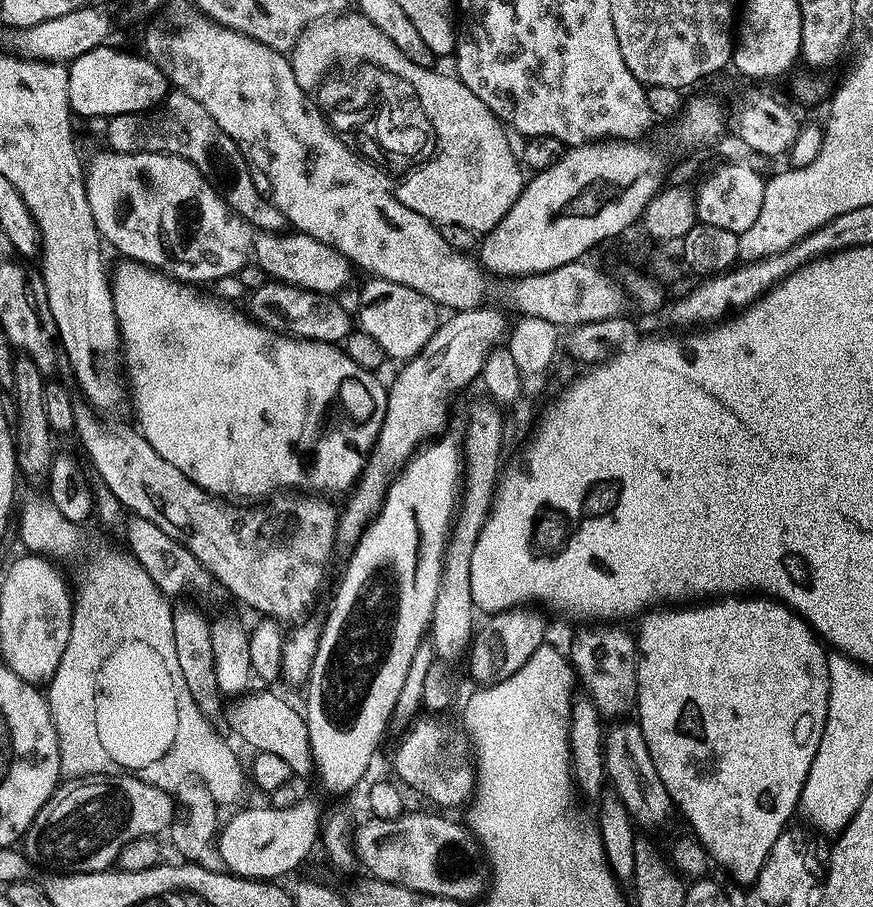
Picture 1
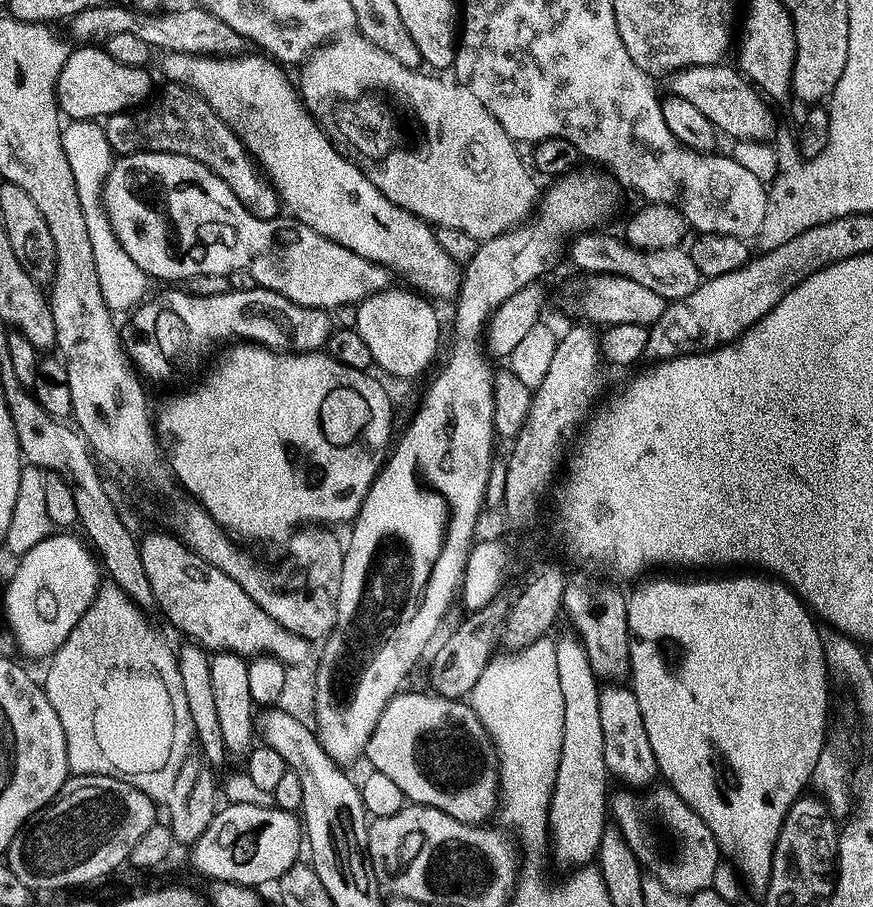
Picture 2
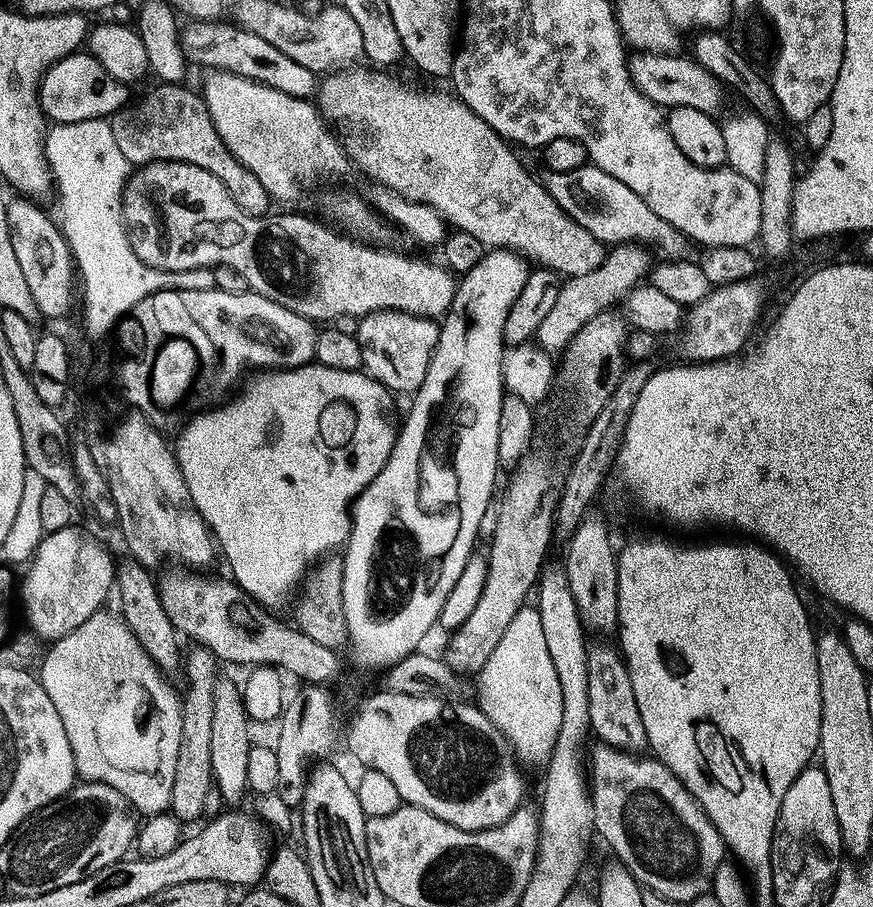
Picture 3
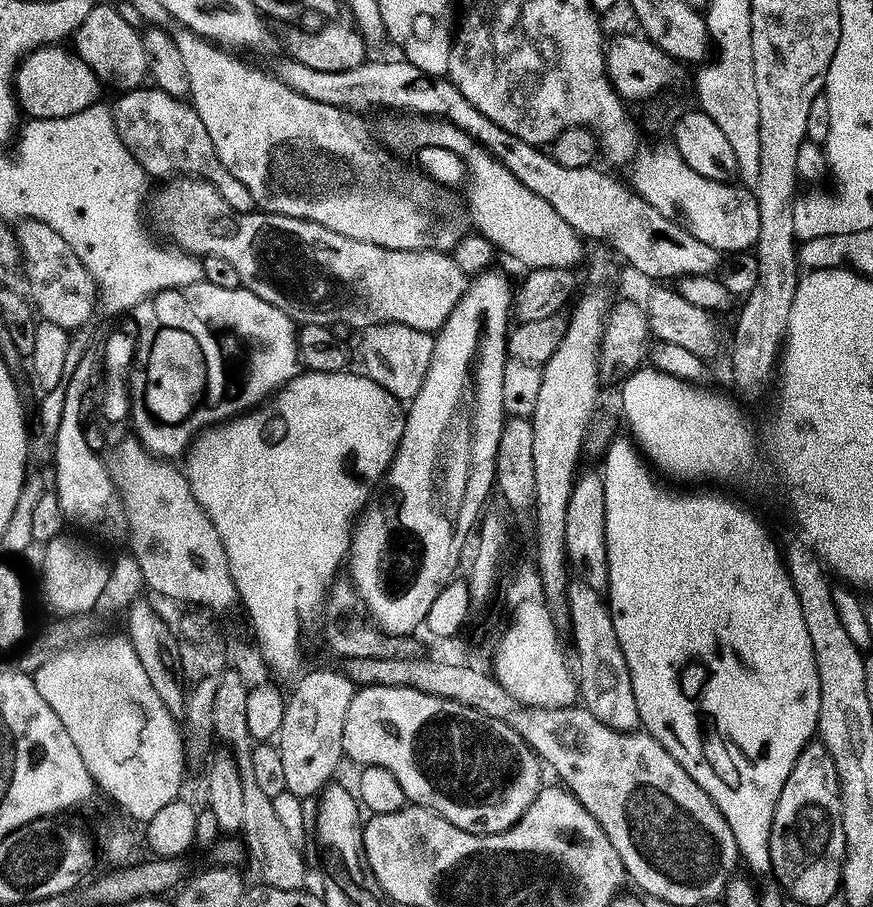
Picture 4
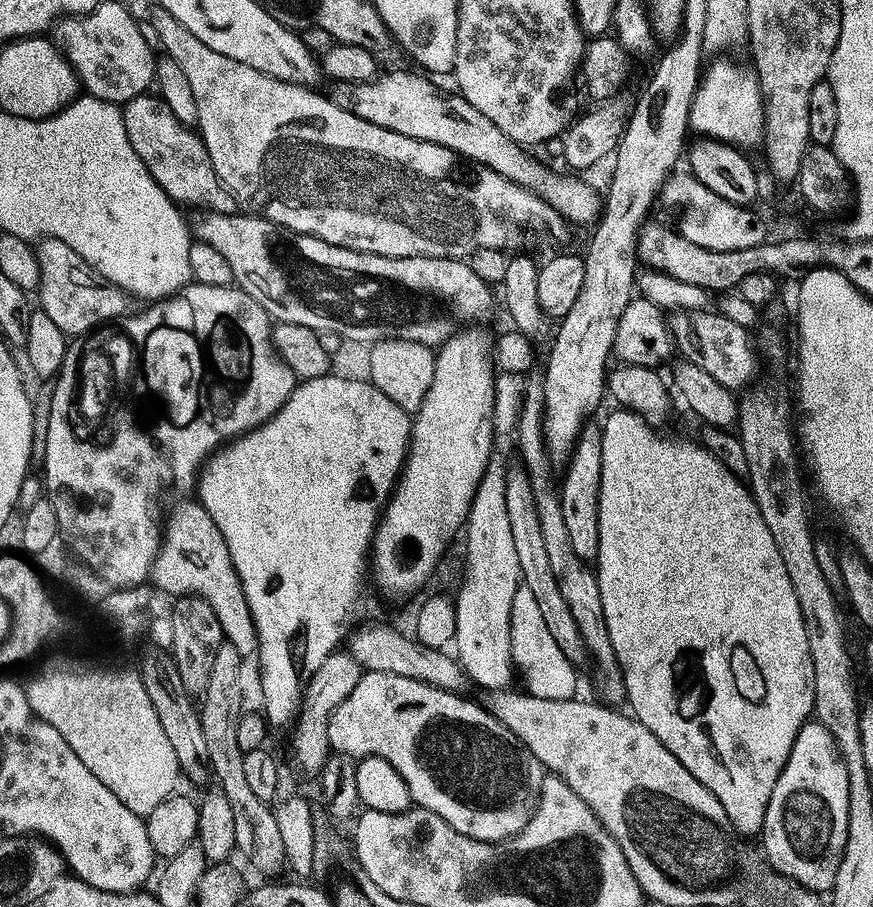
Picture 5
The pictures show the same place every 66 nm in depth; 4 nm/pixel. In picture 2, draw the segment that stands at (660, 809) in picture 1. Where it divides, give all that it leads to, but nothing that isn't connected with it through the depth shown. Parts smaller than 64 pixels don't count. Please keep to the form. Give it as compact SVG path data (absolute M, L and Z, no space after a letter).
M612 682L601 687L600 704L599 721L602 722L603 753L609 773L624 783L621 785L632 790L644 790L655 785L658 780L658 769L654 750L650 747L650 737L646 734L646 722L642 722L642 710L638 710L638 698L632 693L631 687L620 682Z

